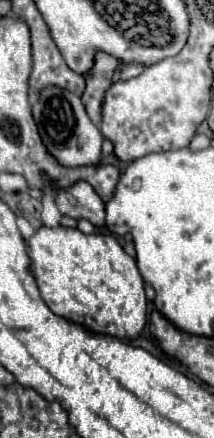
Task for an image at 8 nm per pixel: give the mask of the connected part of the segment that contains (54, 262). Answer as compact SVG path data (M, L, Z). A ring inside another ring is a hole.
M40 226L28 240L28 256L30 256L30 274L34 276L40 296L46 302L46 306L76 324L86 326L92 332L110 334L120 340L132 340L136 338L144 324L146 324L146 294L144 294L144 280L136 268L136 262L132 256L128 256L118 240L110 234L94 232L94 234L82 234L78 228L66 228L66 226Z

